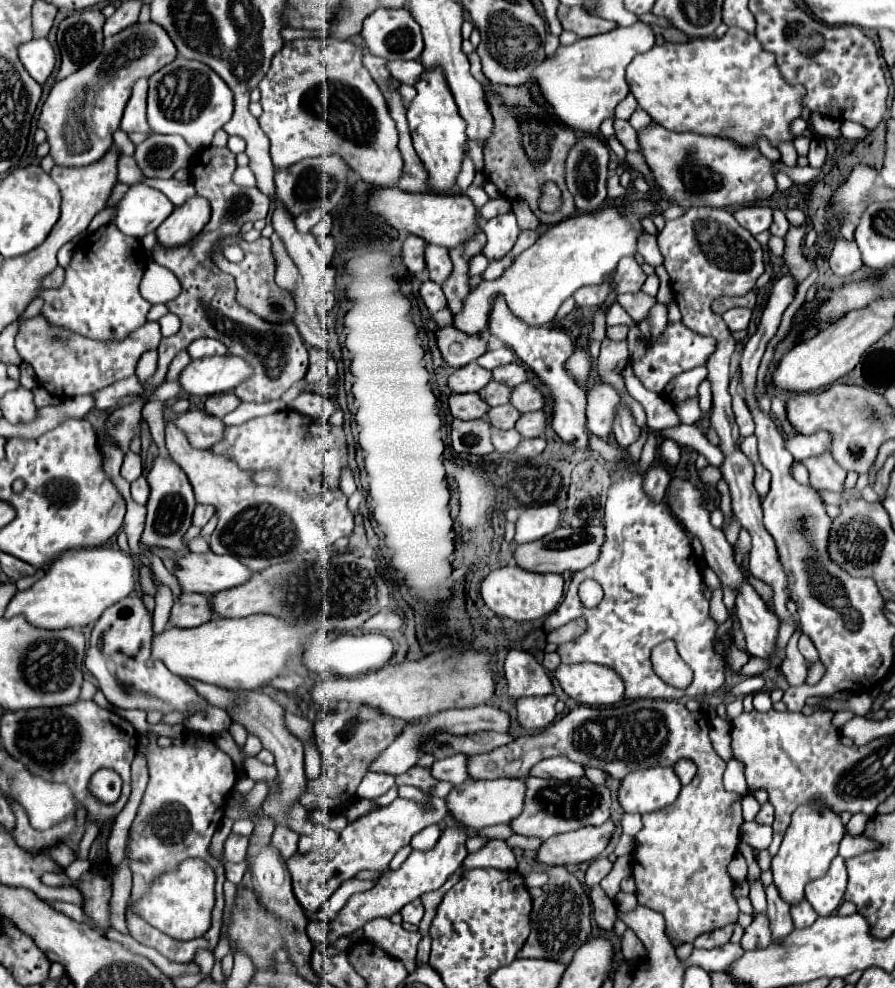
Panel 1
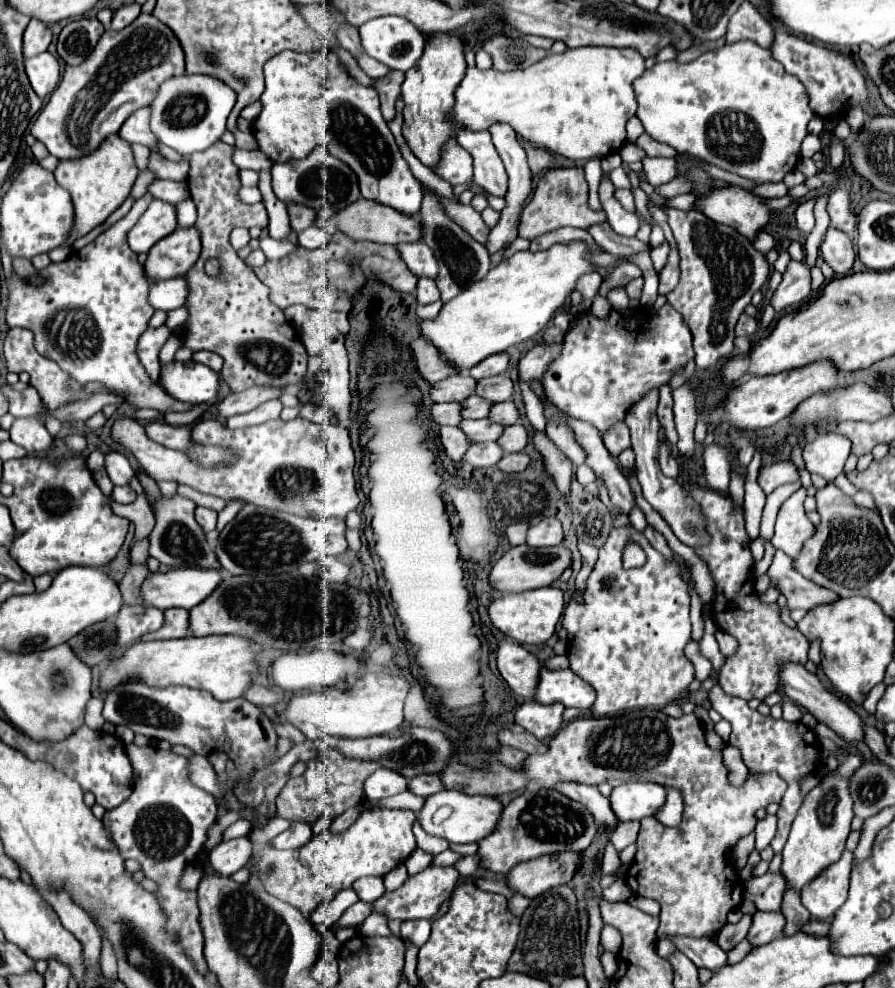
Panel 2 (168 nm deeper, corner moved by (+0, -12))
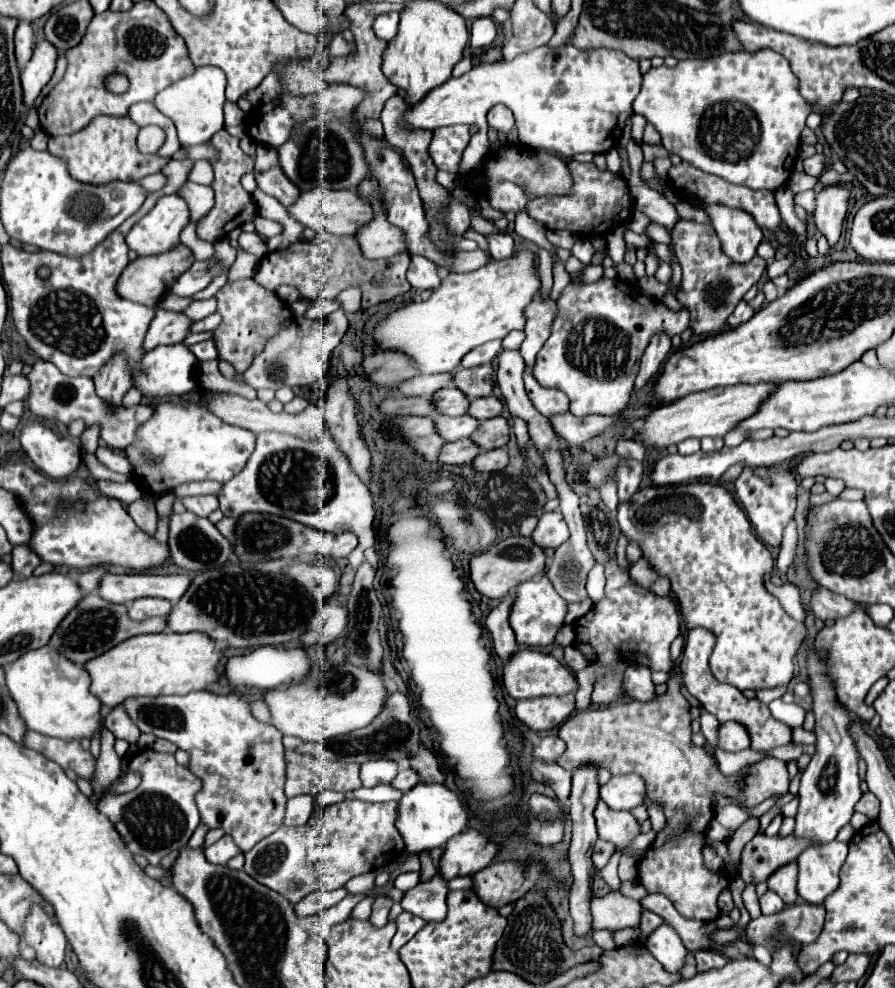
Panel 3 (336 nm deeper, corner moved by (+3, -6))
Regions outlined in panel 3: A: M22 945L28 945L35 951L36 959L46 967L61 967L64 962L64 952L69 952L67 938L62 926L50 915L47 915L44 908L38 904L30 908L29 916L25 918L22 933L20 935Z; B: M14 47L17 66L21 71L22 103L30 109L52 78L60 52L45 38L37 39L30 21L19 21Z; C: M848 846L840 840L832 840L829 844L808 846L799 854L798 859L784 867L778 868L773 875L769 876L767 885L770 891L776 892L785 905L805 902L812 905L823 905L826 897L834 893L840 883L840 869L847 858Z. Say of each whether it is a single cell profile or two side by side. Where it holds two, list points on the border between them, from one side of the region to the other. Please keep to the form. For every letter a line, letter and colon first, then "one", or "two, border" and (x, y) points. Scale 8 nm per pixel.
A: one
B: two, border (36, 38), (30, 58), (21, 71)
C: two, border (796, 861), (796, 890), (800, 899)

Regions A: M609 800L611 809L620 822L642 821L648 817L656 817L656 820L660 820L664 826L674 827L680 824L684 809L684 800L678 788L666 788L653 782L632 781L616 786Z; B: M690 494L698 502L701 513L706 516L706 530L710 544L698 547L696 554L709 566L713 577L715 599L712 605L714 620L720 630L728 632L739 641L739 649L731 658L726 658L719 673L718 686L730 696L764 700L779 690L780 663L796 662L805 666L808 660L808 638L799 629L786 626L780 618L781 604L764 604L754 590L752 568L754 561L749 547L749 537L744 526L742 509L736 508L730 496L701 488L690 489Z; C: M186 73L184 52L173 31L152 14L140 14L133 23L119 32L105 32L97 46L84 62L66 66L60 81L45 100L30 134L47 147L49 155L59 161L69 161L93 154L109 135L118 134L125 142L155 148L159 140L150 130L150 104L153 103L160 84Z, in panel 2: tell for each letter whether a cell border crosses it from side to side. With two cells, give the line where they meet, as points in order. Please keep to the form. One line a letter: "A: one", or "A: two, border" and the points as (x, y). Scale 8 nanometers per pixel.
A: two, border (667, 788), (665, 802), (655, 814), (656, 816)
B: one
C: two, border (149, 107), (139, 107), (120, 126), (117, 130), (118, 133)

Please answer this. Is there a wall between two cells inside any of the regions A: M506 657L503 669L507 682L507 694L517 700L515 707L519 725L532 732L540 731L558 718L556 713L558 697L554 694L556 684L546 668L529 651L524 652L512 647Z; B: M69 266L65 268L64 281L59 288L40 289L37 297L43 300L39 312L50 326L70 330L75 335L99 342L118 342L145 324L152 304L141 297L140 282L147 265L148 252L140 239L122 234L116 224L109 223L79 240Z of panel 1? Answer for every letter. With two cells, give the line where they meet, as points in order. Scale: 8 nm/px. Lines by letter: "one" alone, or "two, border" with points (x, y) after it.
A: two, border (553, 693), (522, 696), (517, 700)
B: one

